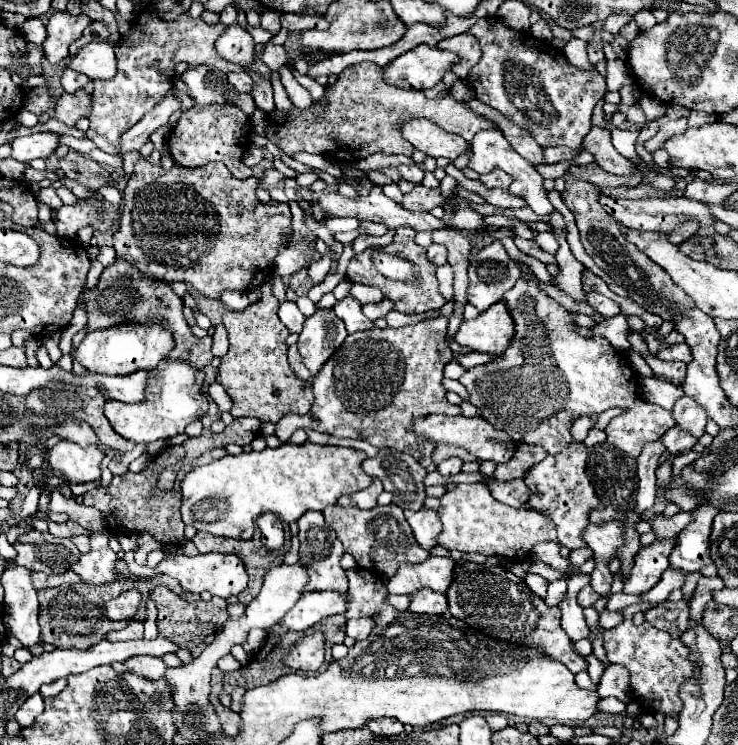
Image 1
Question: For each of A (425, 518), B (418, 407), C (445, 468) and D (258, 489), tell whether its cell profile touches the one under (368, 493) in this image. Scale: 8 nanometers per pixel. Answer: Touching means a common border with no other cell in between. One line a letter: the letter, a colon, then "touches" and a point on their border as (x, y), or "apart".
A: apart
B: apart
C: apart
D: touches (360, 489)

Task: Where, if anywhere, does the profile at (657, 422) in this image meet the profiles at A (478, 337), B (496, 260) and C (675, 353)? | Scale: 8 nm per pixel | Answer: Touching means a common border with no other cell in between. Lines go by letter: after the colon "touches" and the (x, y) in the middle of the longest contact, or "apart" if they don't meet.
A: touches (513, 328)
B: touches (515, 282)
C: apart

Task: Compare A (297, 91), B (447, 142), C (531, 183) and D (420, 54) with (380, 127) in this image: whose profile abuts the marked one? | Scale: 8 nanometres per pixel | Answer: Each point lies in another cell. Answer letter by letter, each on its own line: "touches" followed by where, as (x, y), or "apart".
A: touches (302, 108)
B: touches (434, 122)
C: touches (482, 129)
D: touches (396, 85)

